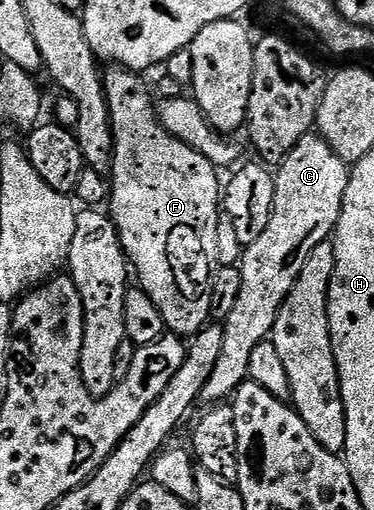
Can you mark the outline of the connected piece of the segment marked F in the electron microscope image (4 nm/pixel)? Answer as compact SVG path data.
M121 66L110 71L114 72L107 71L104 76L106 101L110 107L110 125L114 131L114 164L108 173L108 212L118 231L122 249L126 251L127 261L136 273L137 283L142 291L148 294L148 298L152 298L152 302L156 302L156 310L160 310L160 318L164 318L167 329L179 338L193 338L197 332L206 327L210 320L214 274L219 267L216 254L216 226L220 215L220 180L218 184L220 172L212 162L208 162L208 158L204 158L204 154L192 150L192 146L180 142L180 138L176 138L172 134L168 134L168 130L164 130L164 126L158 121L155 97L152 92L152 97L150 97L150 92L146 89L146 84L142 81L143 77L139 73L131 72Z

